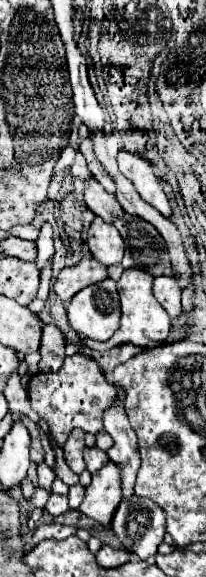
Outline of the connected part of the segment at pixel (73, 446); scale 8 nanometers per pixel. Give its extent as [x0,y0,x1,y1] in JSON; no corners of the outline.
[64,429,86,473]

